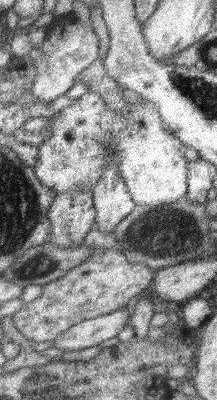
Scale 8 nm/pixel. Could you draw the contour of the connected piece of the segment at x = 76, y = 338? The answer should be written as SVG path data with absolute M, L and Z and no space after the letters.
M123 308L113 314L84 321L72 326L65 334L57 338L53 347L65 352L99 346L101 342L119 336L119 332L127 326L131 315L127 308Z

